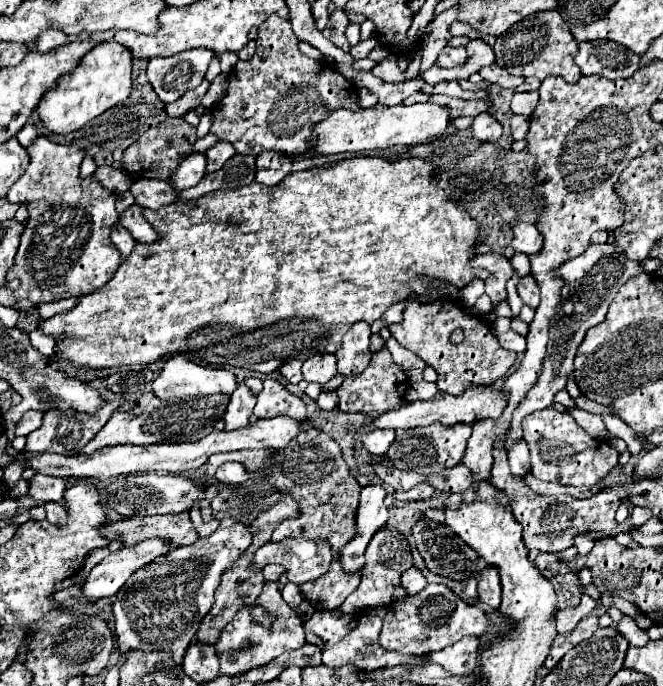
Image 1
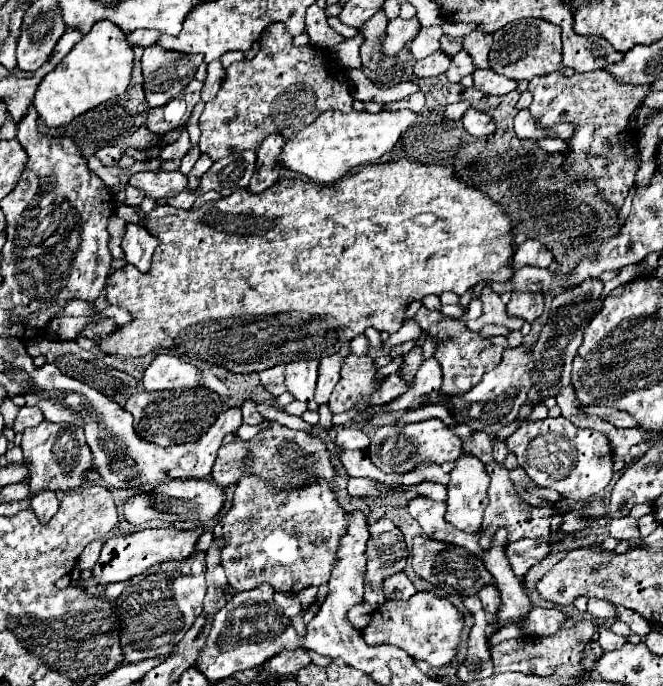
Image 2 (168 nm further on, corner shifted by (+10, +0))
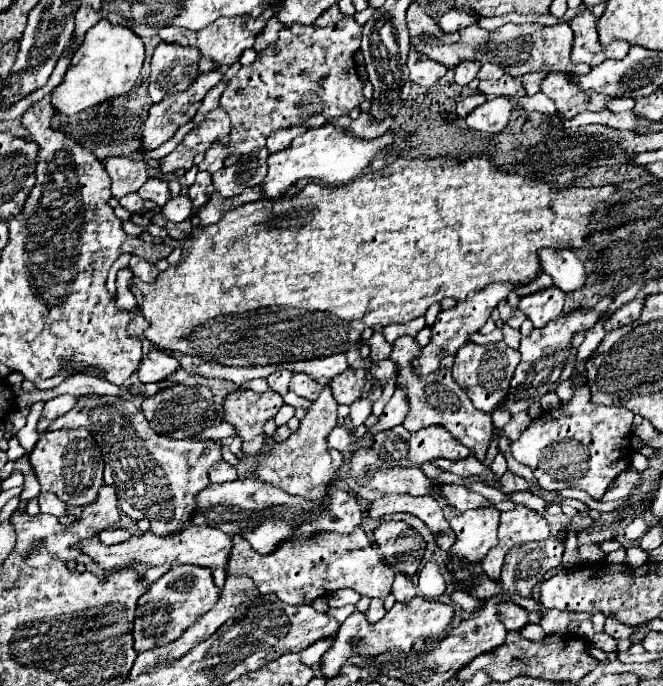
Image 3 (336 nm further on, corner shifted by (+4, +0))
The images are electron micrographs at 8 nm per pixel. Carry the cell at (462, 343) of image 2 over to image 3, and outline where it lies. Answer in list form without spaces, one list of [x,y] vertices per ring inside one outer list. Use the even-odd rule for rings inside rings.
[[[505,342],[497,344],[463,344],[455,354],[453,378],[459,380],[459,386],[467,392],[473,406],[483,412],[493,412],[507,398],[507,386],[511,384],[511,376],[519,364],[519,352],[509,348]]]

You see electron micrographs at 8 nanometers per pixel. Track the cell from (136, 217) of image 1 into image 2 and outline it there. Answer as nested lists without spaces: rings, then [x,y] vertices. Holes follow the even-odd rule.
[[[127,224],[121,248],[125,252],[127,262],[135,264],[141,272],[147,272],[157,244],[159,244],[157,238],[153,234],[149,234],[141,224]]]

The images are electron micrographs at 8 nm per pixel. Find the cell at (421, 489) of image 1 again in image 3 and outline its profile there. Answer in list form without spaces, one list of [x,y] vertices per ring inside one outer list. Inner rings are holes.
[[[235,480],[225,484],[209,484],[197,496],[197,510],[191,524],[211,524],[227,534],[243,536],[255,550],[263,556],[275,552],[283,540],[295,540],[295,536],[315,536],[315,532],[339,532],[351,534],[355,526],[361,524],[357,498],[331,488],[331,500],[327,500],[327,510],[311,500],[291,496],[273,484],[263,484],[263,480]],[[331,512],[333,518],[327,518]]]

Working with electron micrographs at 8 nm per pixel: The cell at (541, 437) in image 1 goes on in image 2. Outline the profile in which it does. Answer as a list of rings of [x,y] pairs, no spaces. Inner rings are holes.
[[[543,418],[525,420],[515,434],[507,438],[507,448],[517,456],[521,468],[527,470],[537,486],[551,488],[563,498],[587,500],[601,492],[613,476],[613,452],[605,434],[577,428],[567,418]]]

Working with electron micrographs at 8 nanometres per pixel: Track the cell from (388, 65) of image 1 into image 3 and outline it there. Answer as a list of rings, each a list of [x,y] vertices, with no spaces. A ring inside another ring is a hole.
[[[461,62],[461,64],[455,68],[455,82],[457,82],[459,86],[469,84],[469,82],[477,76],[479,68],[481,68],[481,62]]]

